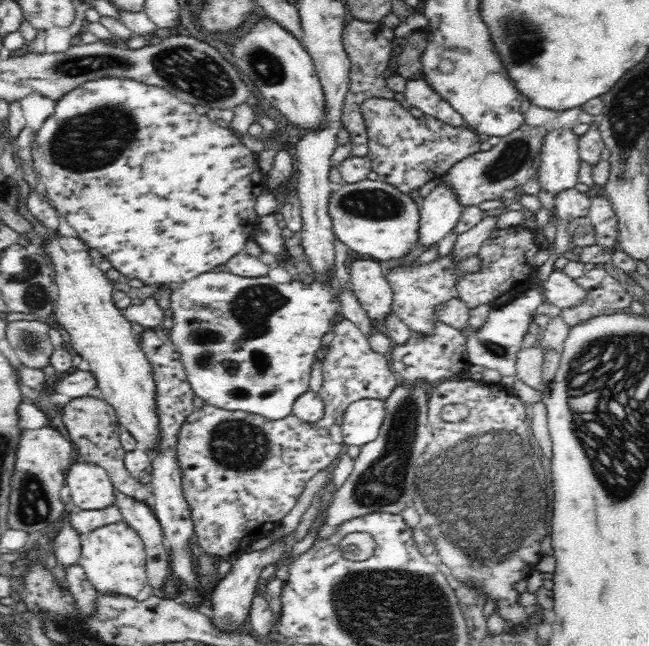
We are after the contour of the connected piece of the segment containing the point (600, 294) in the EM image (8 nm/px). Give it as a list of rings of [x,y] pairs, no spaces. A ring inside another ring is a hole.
[[[604,270],[586,271],[584,276],[574,279],[574,283],[586,291],[586,298],[574,306],[561,308],[560,319],[570,327],[600,314],[624,312],[633,300],[624,286]]]

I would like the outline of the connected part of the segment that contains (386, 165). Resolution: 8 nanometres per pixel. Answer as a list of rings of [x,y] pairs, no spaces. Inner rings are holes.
[[[368,98],[361,107],[371,170],[404,193],[409,194],[411,190],[420,189],[428,180],[444,175],[453,164],[477,151],[483,139],[467,126],[454,128],[427,115],[415,118],[404,103],[393,98]]]

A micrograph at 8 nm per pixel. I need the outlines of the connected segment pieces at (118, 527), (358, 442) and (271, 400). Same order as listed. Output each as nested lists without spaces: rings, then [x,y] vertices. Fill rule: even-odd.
[[[124,520],[82,533],[79,563],[97,591],[110,591],[136,598],[140,590],[149,584],[143,540]]]
[[[362,398],[348,405],[343,414],[342,432],[346,446],[362,446],[374,440],[385,419],[385,403]]]
[[[206,272],[200,274],[197,278],[184,282],[170,294],[168,298],[168,310],[172,313],[172,326],[169,336],[173,345],[180,353],[181,361],[184,363],[188,381],[197,398],[206,401],[208,405],[217,406],[224,410],[241,410],[245,413],[260,414],[272,420],[278,420],[288,416],[292,412],[293,403],[296,398],[309,390],[309,378],[312,363],[316,360],[316,354],[320,350],[320,341],[329,332],[333,332],[340,322],[345,320],[343,314],[343,306],[339,298],[341,292],[340,280],[336,277],[335,272],[330,274],[330,278],[320,280],[320,282],[310,282],[310,284],[294,284],[294,282],[286,282],[286,284],[278,284],[272,282],[268,284],[268,276],[258,276],[258,278],[244,278],[235,276],[230,272]]]

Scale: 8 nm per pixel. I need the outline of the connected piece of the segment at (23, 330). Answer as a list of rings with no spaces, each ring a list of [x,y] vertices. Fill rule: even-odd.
[[[18,320],[6,325],[6,336],[20,361],[30,367],[42,369],[49,364],[52,351],[56,349],[48,341],[46,324],[30,320]]]

